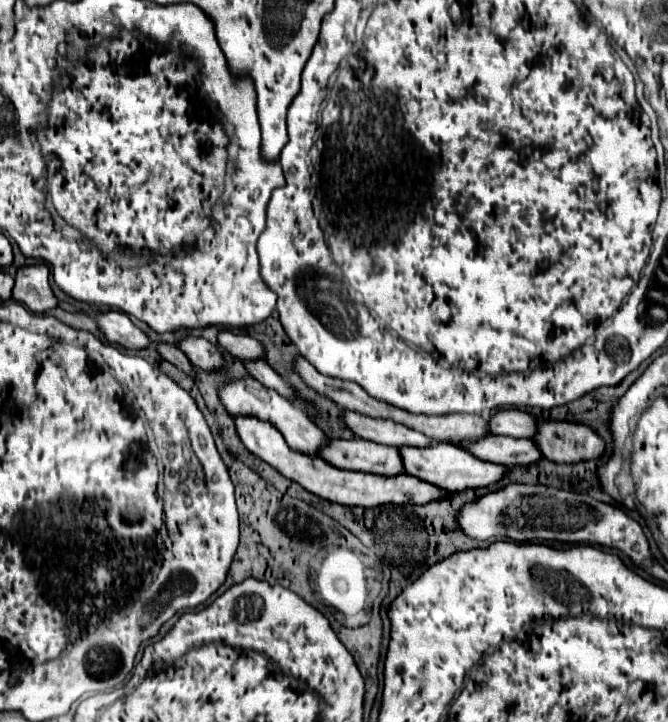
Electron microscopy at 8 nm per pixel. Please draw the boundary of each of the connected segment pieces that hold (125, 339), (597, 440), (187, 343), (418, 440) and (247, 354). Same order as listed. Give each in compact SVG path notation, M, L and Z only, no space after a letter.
M110 310L106 314L100 314L96 322L110 342L120 344L126 350L142 350L142 348L148 348L150 344L148 336L140 328L136 328L124 312Z
M542 420L534 440L544 458L558 464L596 460L606 450L606 442L590 426L576 422Z
M190 336L190 338L180 342L180 350L192 360L192 364L196 368L212 372L212 370L222 370L222 366L224 366L224 356L218 350L218 346L210 344L204 338L192 338Z
M344 410L344 420L358 438L372 440L376 444L396 446L396 448L402 448L402 446L428 448L434 444L432 438L428 438L422 432L416 432L404 424L398 424L394 420L370 418L370 416L364 416L358 412L348 412L348 410Z
M220 332L218 334L218 342L220 346L232 354L238 360L258 360L258 358L266 358L266 348L262 342L258 342L252 336L242 336L242 334L232 334L232 332Z

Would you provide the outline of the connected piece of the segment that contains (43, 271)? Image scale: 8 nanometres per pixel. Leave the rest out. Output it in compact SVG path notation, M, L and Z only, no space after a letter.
M46 264L18 268L12 296L16 302L38 314L58 306L58 300L50 288L50 270Z

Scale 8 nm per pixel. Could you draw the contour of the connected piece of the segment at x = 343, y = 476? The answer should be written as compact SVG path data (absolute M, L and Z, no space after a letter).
M234 416L234 420L236 420L236 430L238 430L240 440L252 454L256 454L258 458L274 466L280 474L298 482L302 488L306 488L308 492L324 500L344 504L344 506L372 508L372 506L382 506L382 504L428 504L432 500L444 500L444 496L452 496L448 490L436 488L434 484L428 484L410 474L386 478L386 476L376 476L376 474L348 472L348 470L334 468L332 464L328 464L326 460L318 456L306 456L306 454L300 454L288 448L284 436L270 422L262 422L262 420L248 418L248 416Z

